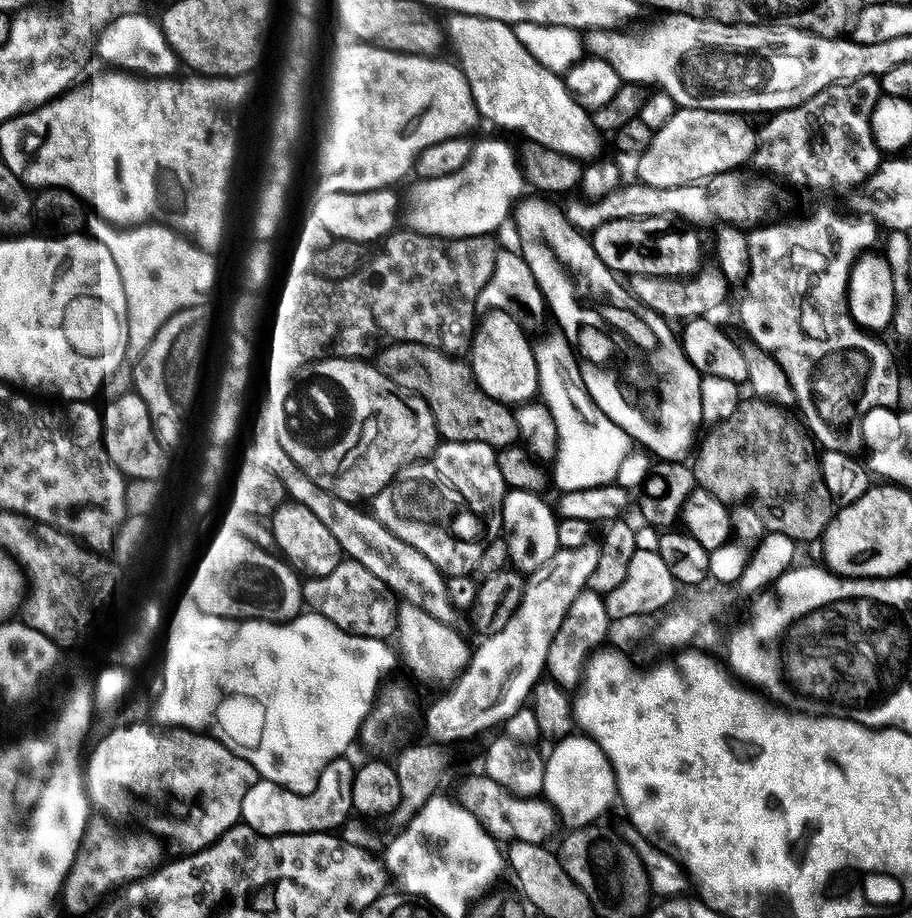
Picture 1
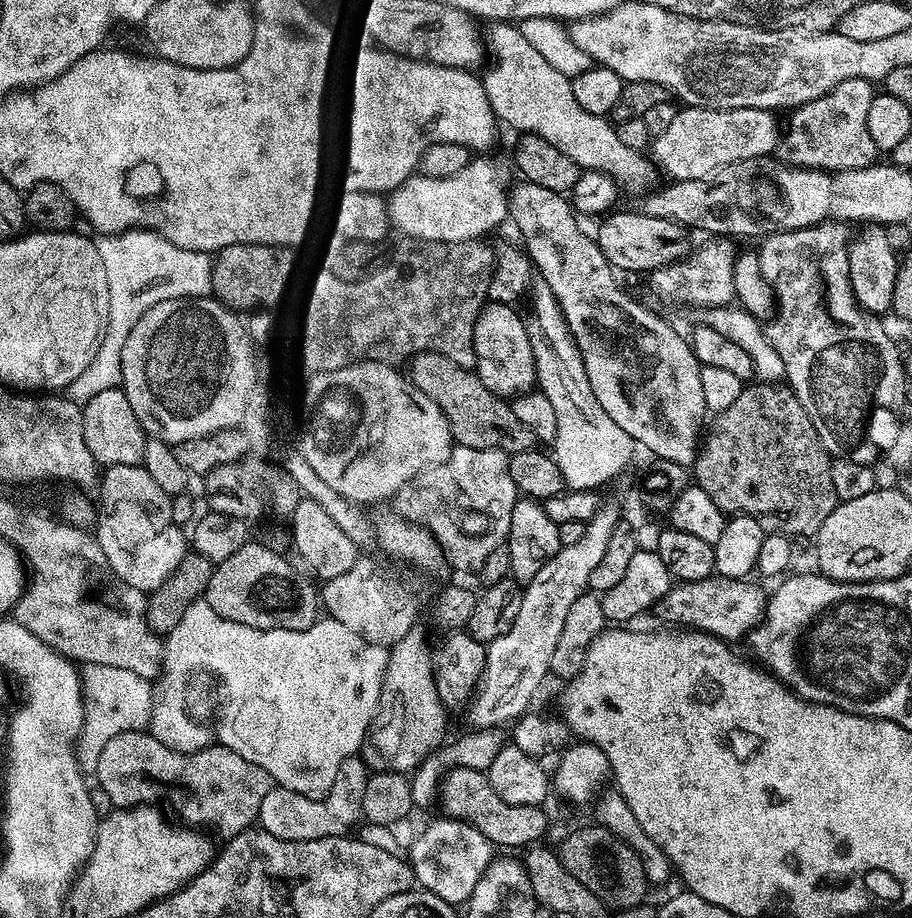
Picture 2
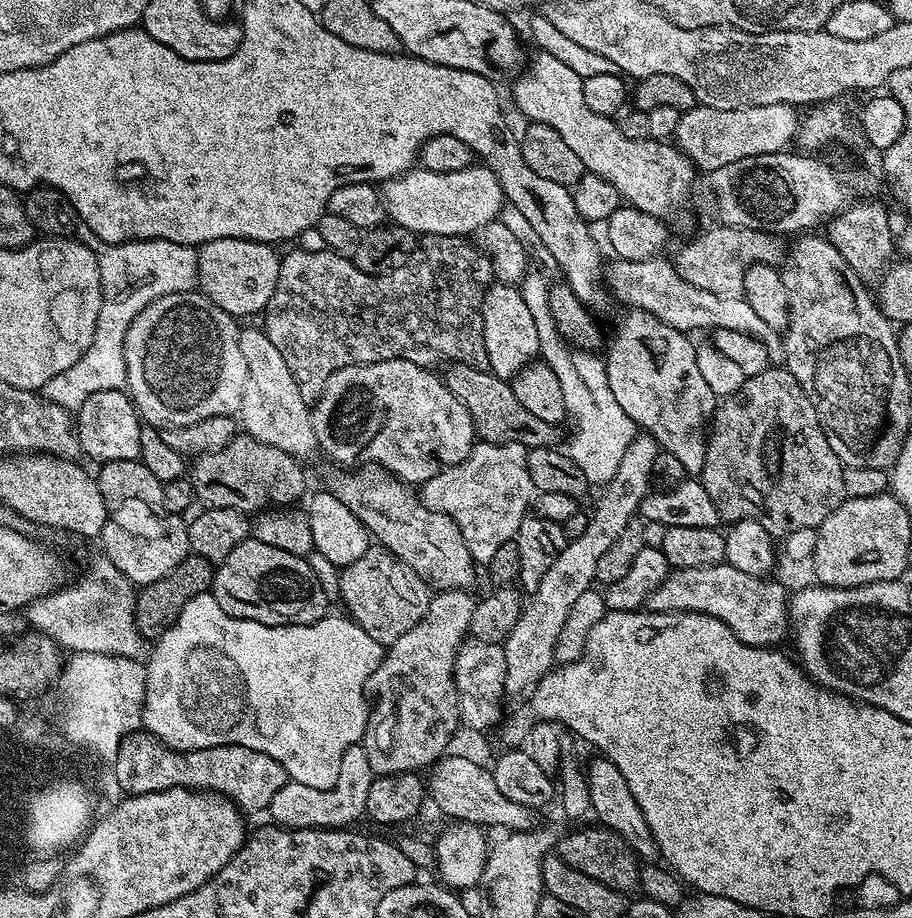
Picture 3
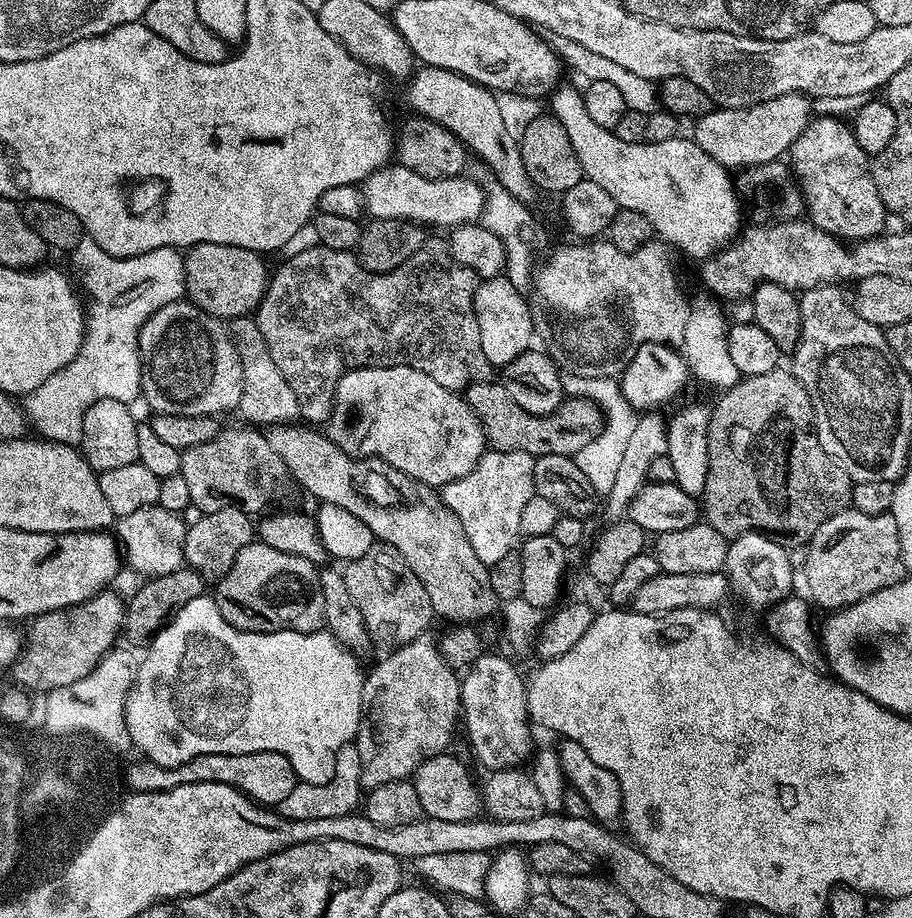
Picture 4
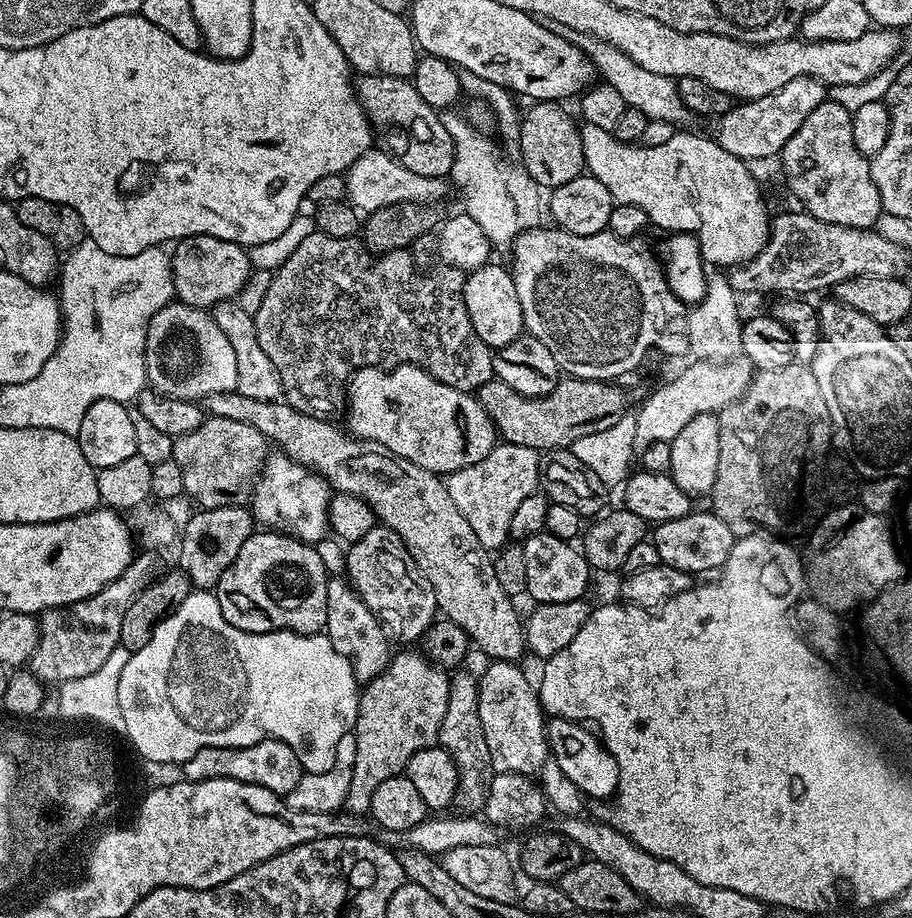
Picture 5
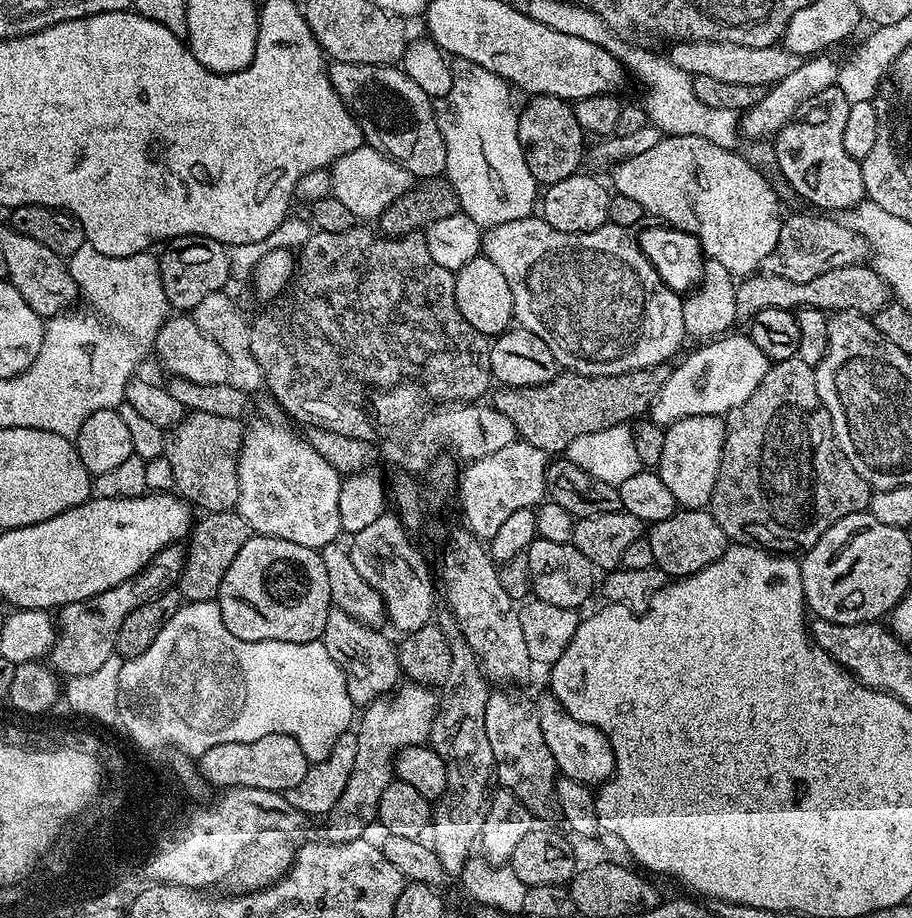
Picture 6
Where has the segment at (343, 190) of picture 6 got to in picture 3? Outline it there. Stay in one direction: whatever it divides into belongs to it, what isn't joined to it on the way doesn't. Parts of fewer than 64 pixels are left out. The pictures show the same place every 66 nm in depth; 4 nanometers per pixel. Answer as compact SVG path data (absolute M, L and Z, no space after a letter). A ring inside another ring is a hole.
M469 166L450 174L409 170L403 176L398 176L395 180L387 181L382 188L382 203L387 219L395 227L405 228L424 238L471 237L482 226L493 223L499 217L506 204L504 191L500 189L498 178L487 166L476 167Z

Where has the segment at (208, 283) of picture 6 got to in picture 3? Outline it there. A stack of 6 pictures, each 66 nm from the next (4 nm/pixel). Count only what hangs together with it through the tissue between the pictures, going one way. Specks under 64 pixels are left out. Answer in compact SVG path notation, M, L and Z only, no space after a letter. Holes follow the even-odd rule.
M218 238L214 242L206 242L199 245L196 253L196 261L198 262L196 279L199 291L210 303L218 306L226 314L237 318L243 318L243 316L259 317L268 307L270 298L278 286L281 259L281 253L271 244L243 240L242 238Z

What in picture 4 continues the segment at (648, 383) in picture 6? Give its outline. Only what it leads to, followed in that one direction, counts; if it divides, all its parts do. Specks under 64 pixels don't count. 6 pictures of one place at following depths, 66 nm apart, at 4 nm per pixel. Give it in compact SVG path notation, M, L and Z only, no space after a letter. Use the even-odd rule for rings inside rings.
M497 382L470 384L466 399L473 414L484 428L484 439L489 449L498 452L525 452L532 457L562 454L575 457L586 442L599 436L606 424L606 416L592 399L564 398L555 405L553 412L535 416L508 397L508 392Z

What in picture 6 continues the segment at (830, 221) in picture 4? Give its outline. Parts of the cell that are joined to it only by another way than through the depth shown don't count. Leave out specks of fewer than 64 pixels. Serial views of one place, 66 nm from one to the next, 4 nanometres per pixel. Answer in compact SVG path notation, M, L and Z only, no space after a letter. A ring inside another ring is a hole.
M840 87L822 90L808 101L791 122L775 133L776 164L784 180L816 210L828 214L843 214L865 199L860 161L846 154L842 134L846 134L846 118L850 118L851 103Z

